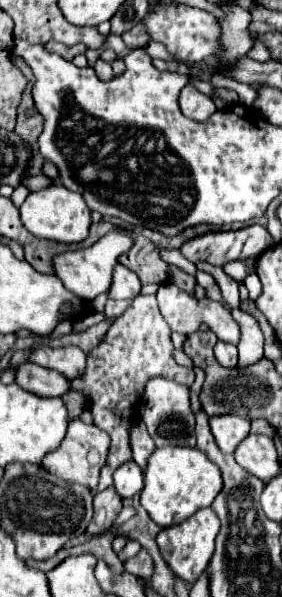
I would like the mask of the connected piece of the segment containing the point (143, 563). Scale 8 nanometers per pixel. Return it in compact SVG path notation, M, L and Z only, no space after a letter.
M138 552L134 558L128 558L124 562L124 570L138 576L138 578L146 578L150 580L152 576L152 570L154 570L154 564L152 564L152 558L148 556L148 552Z

